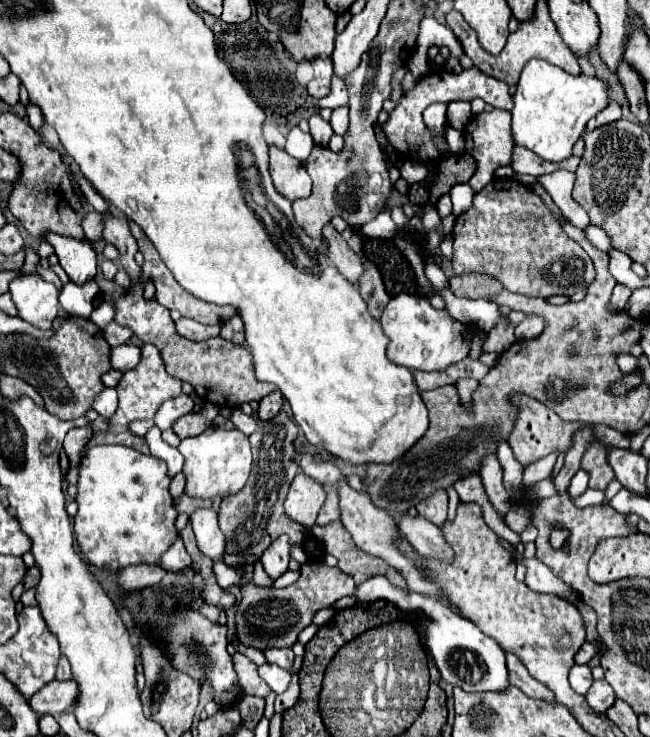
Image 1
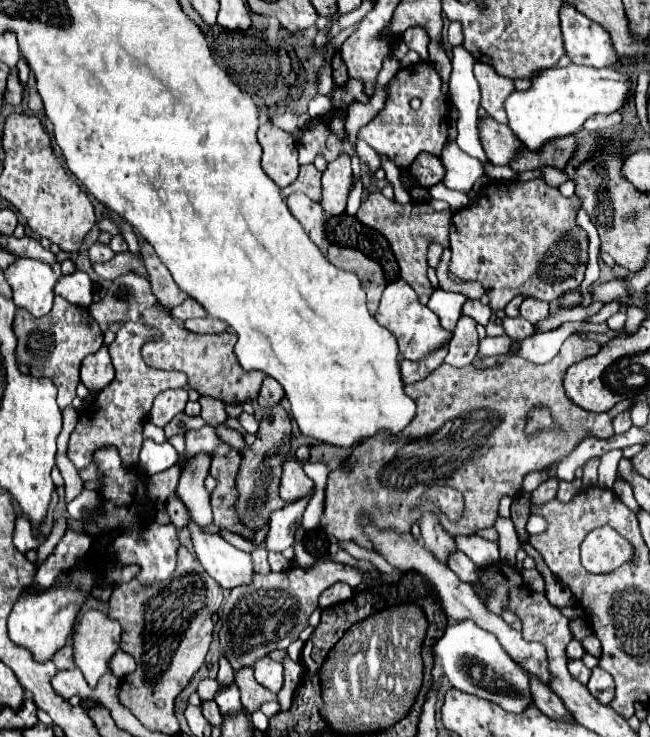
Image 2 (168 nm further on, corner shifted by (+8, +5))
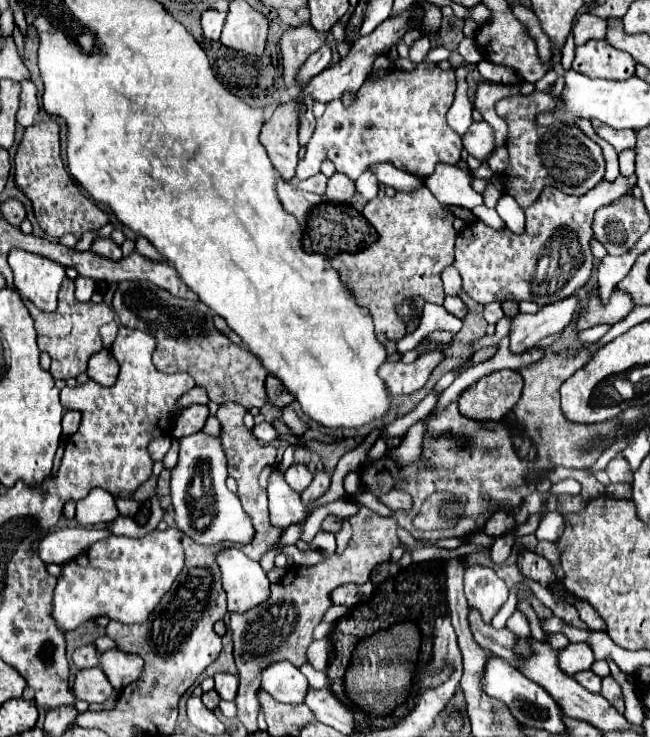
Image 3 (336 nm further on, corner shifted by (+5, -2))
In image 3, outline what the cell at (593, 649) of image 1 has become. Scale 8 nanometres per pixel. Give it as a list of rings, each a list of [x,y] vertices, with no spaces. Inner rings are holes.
[[[570,643],[564,651],[558,653],[558,663],[564,673],[574,675],[576,671],[590,669],[594,663],[594,655],[586,643]]]

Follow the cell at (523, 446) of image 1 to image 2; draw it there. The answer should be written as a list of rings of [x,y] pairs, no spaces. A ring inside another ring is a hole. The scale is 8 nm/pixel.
[[[535,408],[535,410],[531,412],[527,430],[529,430],[529,432],[537,432],[537,428],[555,428],[555,426],[553,426],[553,420],[551,420],[551,416],[549,416],[549,412],[547,412],[545,408]]]

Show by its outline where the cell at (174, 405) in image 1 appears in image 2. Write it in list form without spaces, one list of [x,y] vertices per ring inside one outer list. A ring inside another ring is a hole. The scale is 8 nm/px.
[[[177,388],[177,390],[165,390],[165,392],[161,392],[155,398],[155,402],[153,402],[153,410],[149,414],[149,422],[153,422],[155,426],[163,428],[173,416],[183,412],[187,400],[189,400],[187,388]]]

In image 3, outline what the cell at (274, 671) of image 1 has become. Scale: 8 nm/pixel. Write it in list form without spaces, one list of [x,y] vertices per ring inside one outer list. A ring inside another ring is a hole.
[[[278,661],[262,671],[262,689],[280,703],[302,703],[308,681],[292,663]]]

